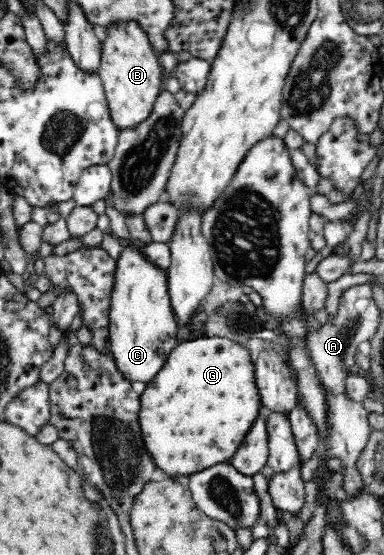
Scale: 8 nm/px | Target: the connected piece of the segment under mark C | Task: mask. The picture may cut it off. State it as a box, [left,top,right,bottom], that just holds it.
[109,242,179,384]

